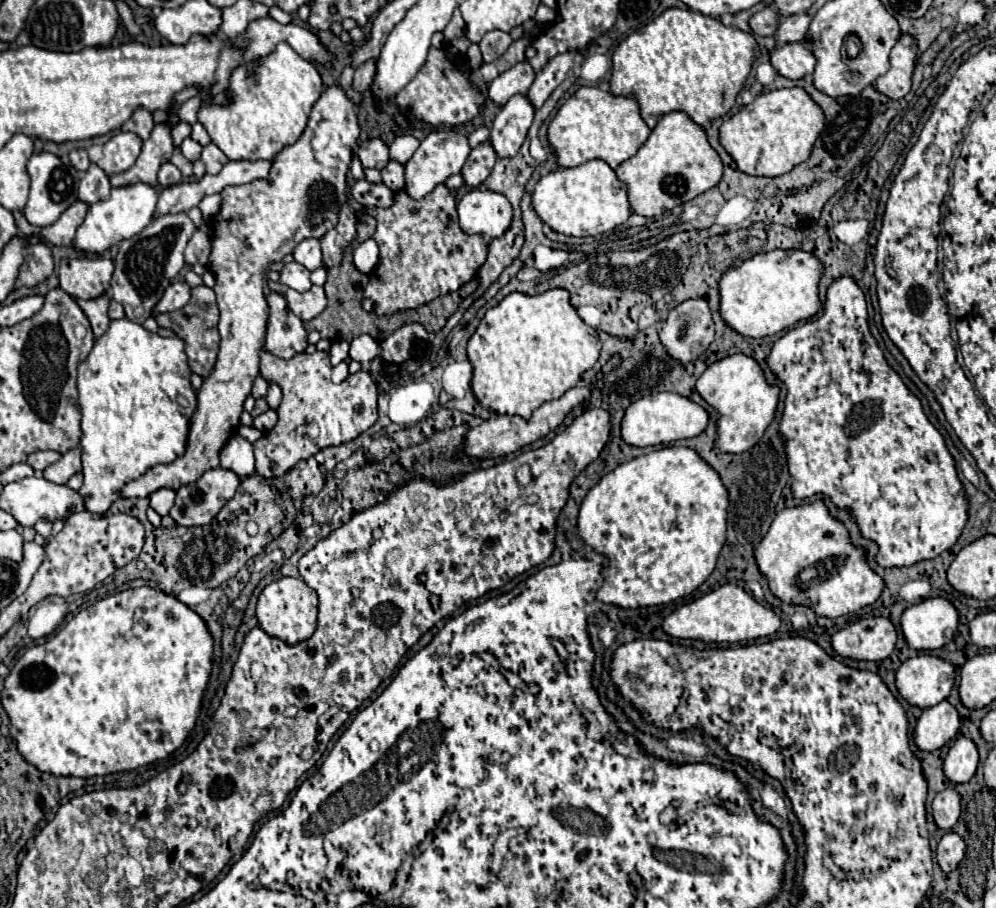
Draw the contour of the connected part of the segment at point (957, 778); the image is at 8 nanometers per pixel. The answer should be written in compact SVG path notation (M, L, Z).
M959 737L949 747L949 753L943 761L943 775L955 785L967 783L975 775L977 763L979 763L979 753L975 743L967 737Z

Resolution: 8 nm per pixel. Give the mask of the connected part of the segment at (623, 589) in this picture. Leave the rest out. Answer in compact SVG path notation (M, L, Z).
M663 447L657 451L651 451L649 455L641 455L633 461L627 461L623 465L619 465L615 471L607 473L595 487L589 489L589 493L585 495L581 507L579 507L579 515L577 515L577 531L579 537L583 539L585 545L593 547L597 553L605 555L609 559L609 567L607 567L607 579L601 585L601 589L597 591L597 599L609 605L617 605L623 609L637 609L637 607L651 607L651 605L661 605L661 603L669 603L675 601L683 595L689 595L691 591L695 591L715 569L717 563L717 555L725 543L725 527L727 527L727 489L723 487L719 475L689 447Z

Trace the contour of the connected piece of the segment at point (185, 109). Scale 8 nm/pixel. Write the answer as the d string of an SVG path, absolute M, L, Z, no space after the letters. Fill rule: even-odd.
M199 93L197 97L189 99L181 109L177 109L177 115L181 117L181 121L187 121L189 125L197 123L197 109L199 109L199 103L203 97L205 97L205 93Z

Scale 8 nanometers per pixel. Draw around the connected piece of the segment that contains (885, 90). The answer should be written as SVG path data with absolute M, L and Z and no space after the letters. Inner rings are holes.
M901 35L895 47L891 49L891 67L885 75L875 79L875 89L889 99L901 99L911 89L911 75L915 67L917 43L911 35Z

